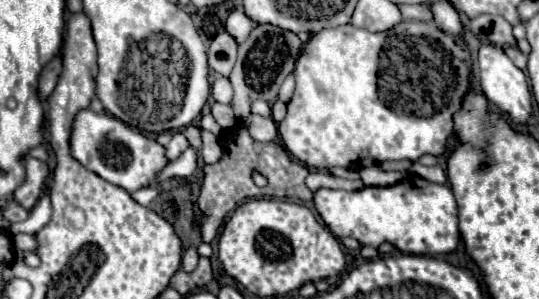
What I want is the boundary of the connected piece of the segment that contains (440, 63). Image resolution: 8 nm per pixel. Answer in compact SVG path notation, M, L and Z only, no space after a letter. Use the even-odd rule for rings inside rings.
M402 21L400 25L396 25L394 29L386 31L386 33L370 33L366 29L356 29L352 25L340 25L336 29L324 29L320 33L316 33L306 45L302 55L296 61L296 89L294 95L288 103L288 111L286 117L278 123L278 133L280 139L286 147L288 153L292 153L298 161L302 161L308 167L316 167L316 169L330 169L330 167L344 167L344 169L352 169L352 171L360 171L362 167L374 165L374 163L382 163L382 161L400 161L400 159L410 159L416 161L418 157L430 153L430 155L440 155L446 151L446 141L448 137L452 137L452 115L458 111L466 91L470 89L472 83L472 57L470 51L466 47L460 47L454 43L452 37L448 37L446 33L442 33L436 25L432 23L424 23L424 21ZM388 55L390 57L390 71L388 75L382 75L384 71L380 71L380 59Z

